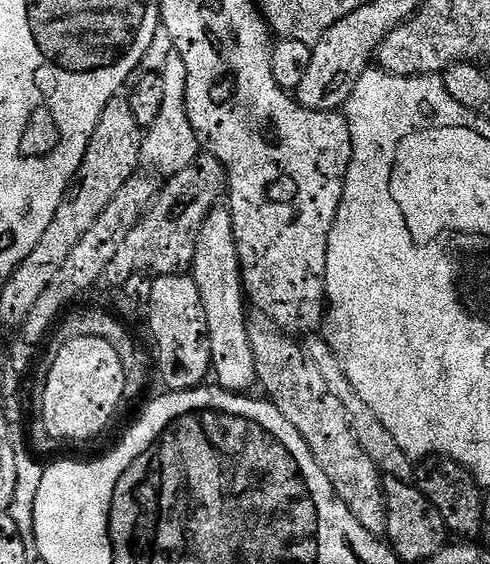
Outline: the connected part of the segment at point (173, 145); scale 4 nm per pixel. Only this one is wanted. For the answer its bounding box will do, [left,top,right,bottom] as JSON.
[140,50,202,173]

